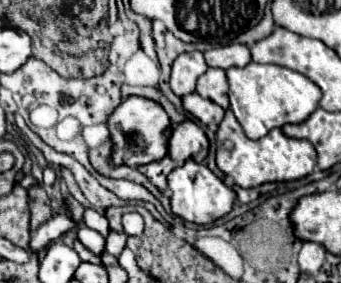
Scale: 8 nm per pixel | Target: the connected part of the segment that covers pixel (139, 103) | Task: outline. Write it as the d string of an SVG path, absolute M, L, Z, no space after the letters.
M130 96L126 98L110 116L108 120L110 134L114 140L114 154L112 162L114 164L128 164L128 166L142 166L148 162L162 160L168 154L168 140L172 134L170 118L164 112L164 108L148 98L140 96Z

